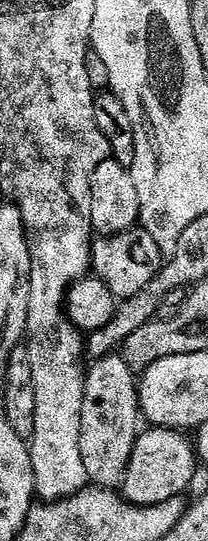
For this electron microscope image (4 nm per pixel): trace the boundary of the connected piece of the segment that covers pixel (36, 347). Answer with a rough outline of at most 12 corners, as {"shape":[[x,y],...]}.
{"shape":[[30,287],[30,450],[45,504],[89,486],[86,343]]}

